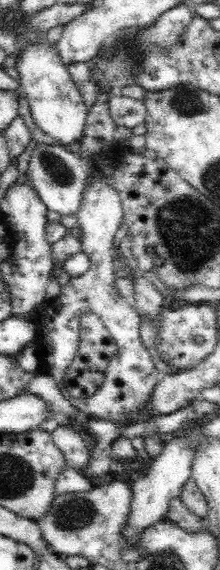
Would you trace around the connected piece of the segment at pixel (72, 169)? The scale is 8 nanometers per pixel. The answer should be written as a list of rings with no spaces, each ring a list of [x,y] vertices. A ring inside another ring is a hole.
[[[38,143],[29,161],[27,179],[37,190],[48,211],[56,212],[62,217],[70,217],[80,212],[84,189],[87,187],[86,171],[82,159],[76,154],[60,145]]]

